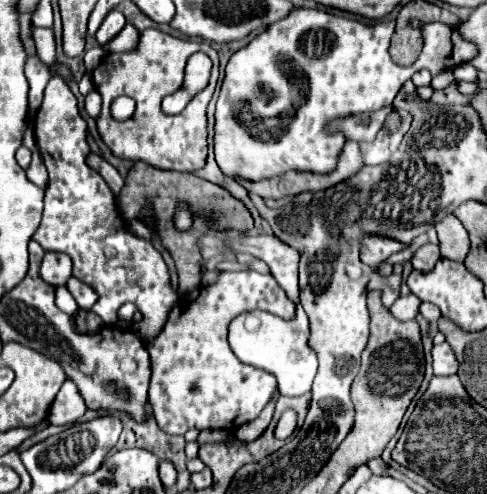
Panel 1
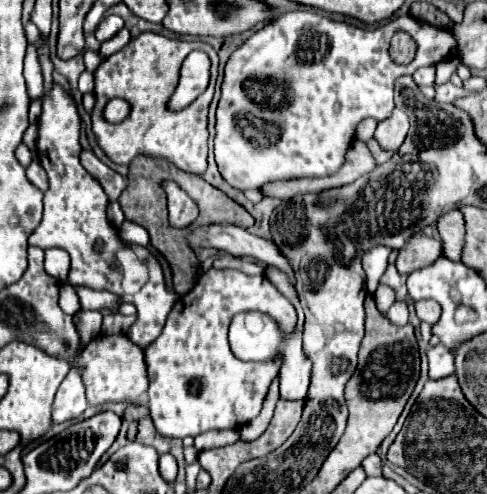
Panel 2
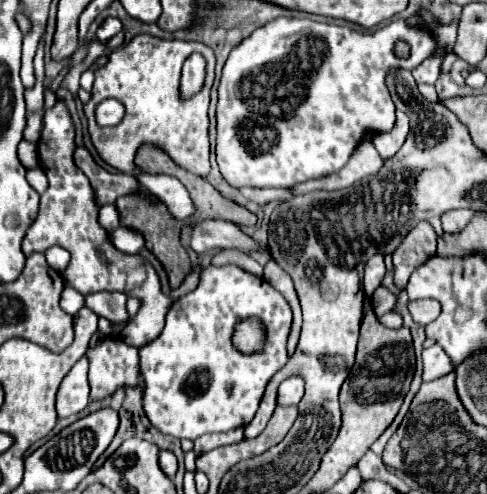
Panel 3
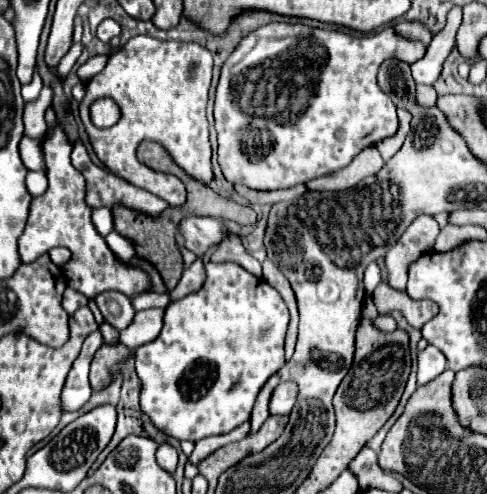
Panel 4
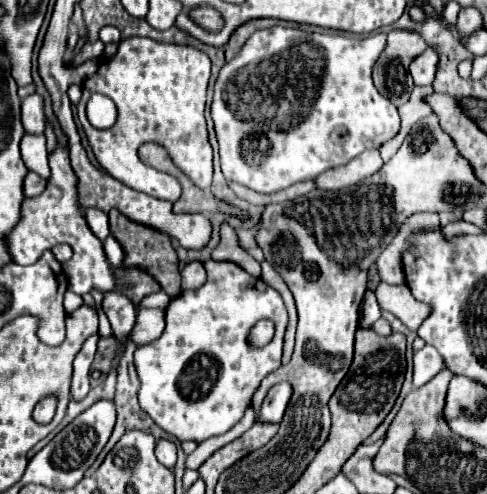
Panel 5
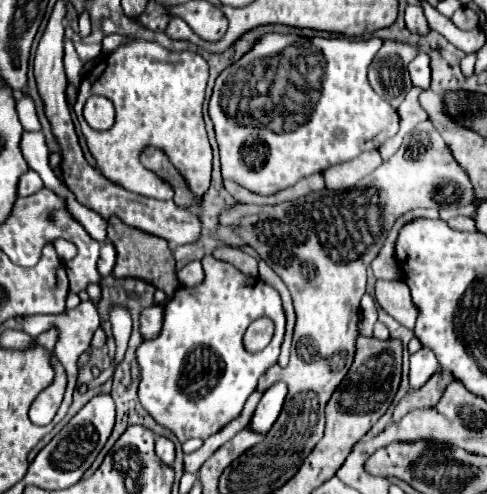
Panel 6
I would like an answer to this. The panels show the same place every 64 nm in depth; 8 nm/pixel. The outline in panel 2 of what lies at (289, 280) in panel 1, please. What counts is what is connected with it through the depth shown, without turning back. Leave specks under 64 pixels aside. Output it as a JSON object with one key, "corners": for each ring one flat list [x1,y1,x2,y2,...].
{"corners":[[212,224,212,226,208,226,208,240,204,242,204,246,214,246,222,252,232,254,232,256,256,258,256,260,264,262,266,266,282,270,288,276,290,284,296,286,292,266,288,264,288,258,284,258,284,254,276,248,274,240,254,236,240,226]]}

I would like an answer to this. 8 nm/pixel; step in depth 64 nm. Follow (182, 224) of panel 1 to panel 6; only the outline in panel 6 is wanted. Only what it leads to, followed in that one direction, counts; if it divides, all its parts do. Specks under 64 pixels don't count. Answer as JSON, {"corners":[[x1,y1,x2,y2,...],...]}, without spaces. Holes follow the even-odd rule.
{"corners":[[132,39,116,48,112,56,102,58,86,74,86,80,90,82,90,92,78,91,73,110,87,146,106,178,142,196,172,200,172,186,140,164,140,152,152,144,166,152,196,196,206,194,212,174,212,148,202,120,208,64,200,54,188,50,170,52,155,42],[92,94,112,100,116,108,116,122,110,130,96,131,85,121,83,107]]}

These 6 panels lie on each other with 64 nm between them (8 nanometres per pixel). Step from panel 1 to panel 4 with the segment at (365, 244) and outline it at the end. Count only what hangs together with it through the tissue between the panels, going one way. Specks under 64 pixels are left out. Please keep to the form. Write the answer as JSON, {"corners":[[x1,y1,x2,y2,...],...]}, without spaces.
{"corners":[[376,262,368,264,366,272,364,272,364,286,366,286,366,294,372,294,372,290,380,284,380,268]]}

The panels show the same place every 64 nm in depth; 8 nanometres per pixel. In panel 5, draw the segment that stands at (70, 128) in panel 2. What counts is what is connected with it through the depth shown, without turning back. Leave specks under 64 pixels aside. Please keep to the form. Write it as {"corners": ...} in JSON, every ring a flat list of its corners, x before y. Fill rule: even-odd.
{"corners":[[56,146,54,152,48,154,50,162,50,180,46,190,40,196,28,198,22,204,22,220,12,230,8,238,10,254,16,264,28,266,34,264,42,252,54,248,56,244,68,244,72,248,72,258,66,262,66,278,68,288,76,294,88,294,90,290,114,290,114,268,110,266,102,242,88,230,84,220,84,210,78,204,78,178,70,166,68,148],[150,310,150,314,138,314,136,324,132,328,132,334,128,334,128,342,136,346,150,344,152,340,160,338,164,330,164,310]]}

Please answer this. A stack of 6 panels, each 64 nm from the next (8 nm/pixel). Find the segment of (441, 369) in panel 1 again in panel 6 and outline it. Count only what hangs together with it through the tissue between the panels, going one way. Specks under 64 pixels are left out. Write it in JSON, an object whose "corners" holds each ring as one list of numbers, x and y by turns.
{"corners":[[424,346,422,350,410,356,410,386,412,388,424,386,438,368,440,366,436,360,436,354]]}

